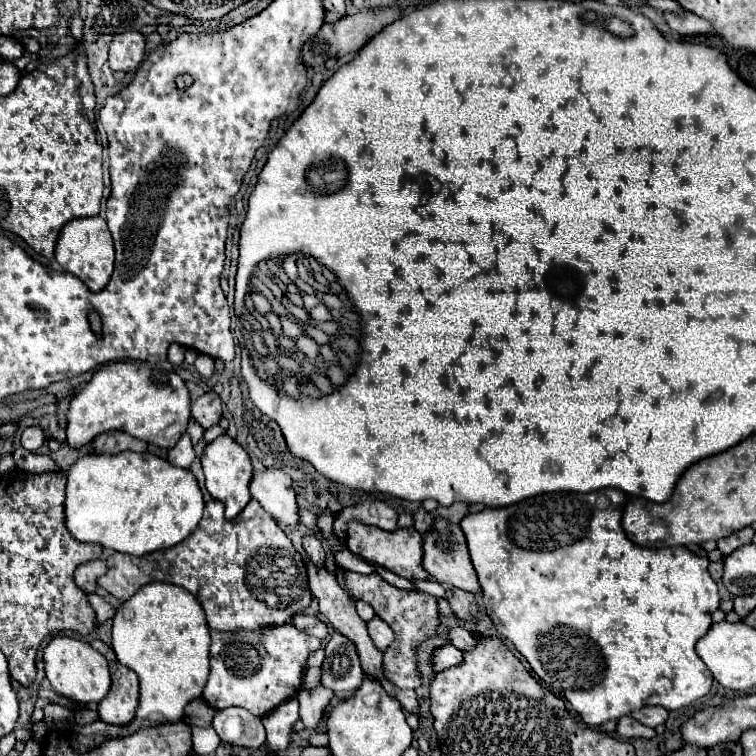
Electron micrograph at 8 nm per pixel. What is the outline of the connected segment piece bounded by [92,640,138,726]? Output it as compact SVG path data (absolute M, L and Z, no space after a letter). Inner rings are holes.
M94 640L92 648L104 654L104 658L110 662L110 674L112 674L112 688L106 694L106 698L98 704L100 720L120 726L128 724L138 708L138 678L132 670L128 670L116 660L114 650L102 640Z

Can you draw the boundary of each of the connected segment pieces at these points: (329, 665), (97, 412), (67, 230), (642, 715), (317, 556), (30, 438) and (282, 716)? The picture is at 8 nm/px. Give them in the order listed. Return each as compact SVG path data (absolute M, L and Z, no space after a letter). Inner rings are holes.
M332 634L326 644L326 658L322 664L320 686L332 692L352 692L360 688L364 672L352 642L340 634Z
M110 362L98 368L94 378L70 402L66 426L68 444L80 448L90 444L96 434L122 430L148 444L172 448L192 418L190 406L190 390L176 372L150 370L142 362ZM170 426L176 426L178 432L164 436L164 430Z
M92 216L68 222L56 242L56 260L64 272L78 276L92 292L100 292L108 284L114 270L114 242L106 220Z
M644 706L636 712L632 712L632 716L642 722L644 726L650 726L650 728L656 728L658 724L664 724L666 718L668 718L668 710L662 708L662 706Z
M304 536L304 550L306 550L306 554L310 556L310 560L314 562L314 566L324 568L326 554L324 554L322 542L320 542L316 536Z
M28 426L24 432L22 432L22 446L30 452L38 450L42 444L46 442L46 436L44 436L44 430L40 426Z
M290 698L282 702L272 714L264 716L264 728L266 728L266 742L272 750L284 750L290 742L290 730L298 720L298 698Z

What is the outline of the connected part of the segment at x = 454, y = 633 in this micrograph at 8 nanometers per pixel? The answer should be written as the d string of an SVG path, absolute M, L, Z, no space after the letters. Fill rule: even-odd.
M452 628L448 636L450 636L450 642L462 652L470 652L476 648L476 638L466 628Z

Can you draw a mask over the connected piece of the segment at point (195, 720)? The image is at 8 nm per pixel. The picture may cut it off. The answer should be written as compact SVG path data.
M194 698L184 712L184 722L188 726L210 726L212 718L214 718L214 708L208 706L202 698Z

